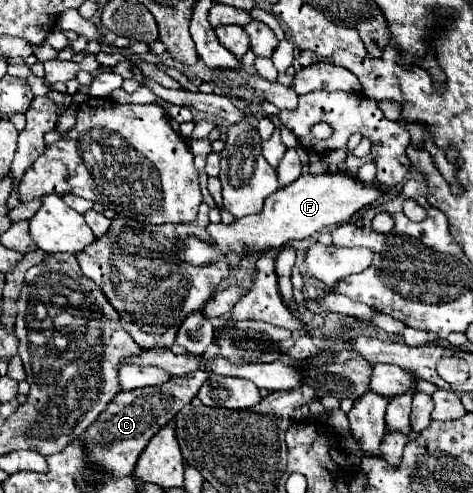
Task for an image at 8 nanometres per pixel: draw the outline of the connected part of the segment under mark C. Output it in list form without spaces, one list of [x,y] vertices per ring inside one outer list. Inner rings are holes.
[[[198,370],[186,376],[172,378],[170,382],[160,386],[146,386],[130,392],[120,392],[108,404],[106,412],[102,412],[102,416],[98,416],[98,420],[94,420],[94,424],[90,424],[90,428],[82,434],[82,440],[86,440],[86,456],[90,456],[90,464],[94,464],[98,472],[110,472],[110,476],[130,476],[138,456],[142,454],[150,438],[160,428],[170,424],[178,410],[192,402],[206,378],[208,372]]]

